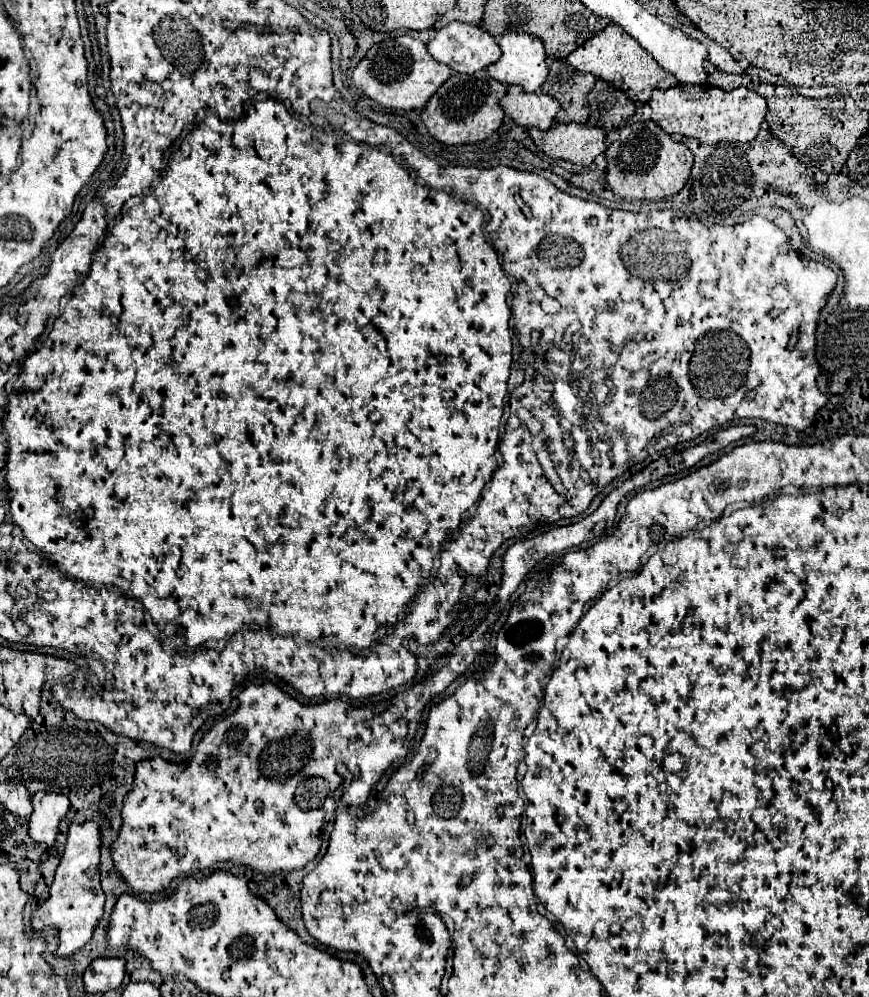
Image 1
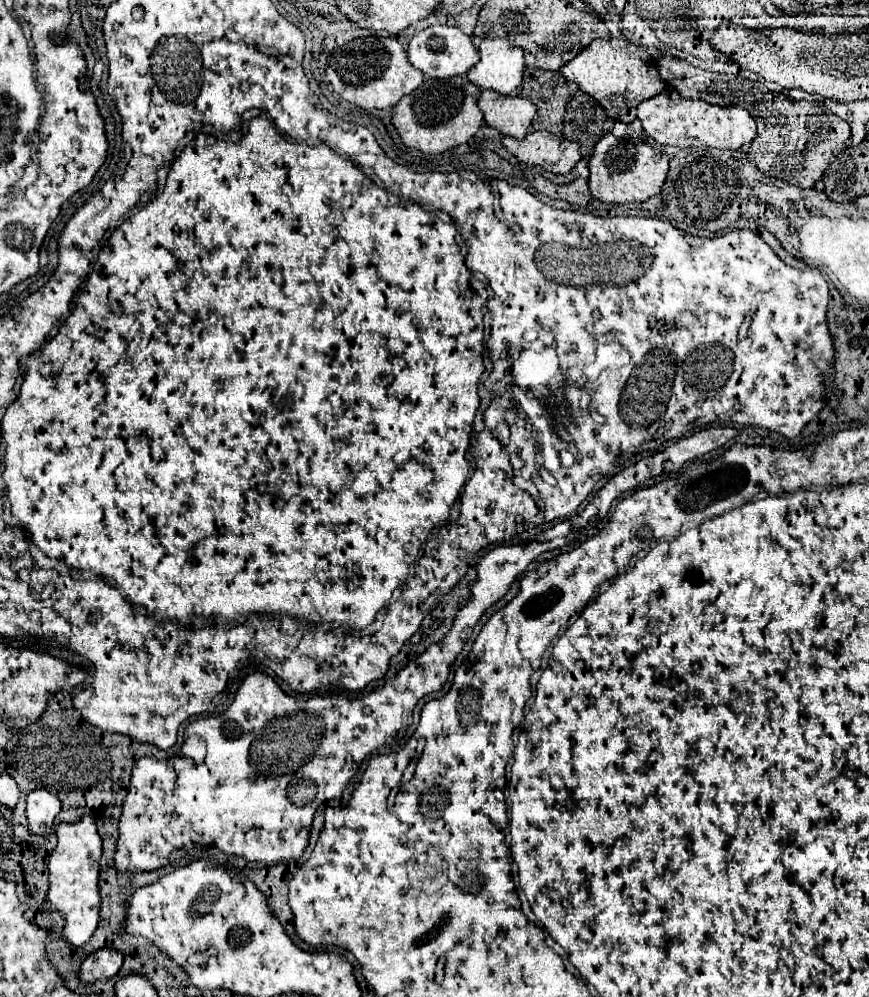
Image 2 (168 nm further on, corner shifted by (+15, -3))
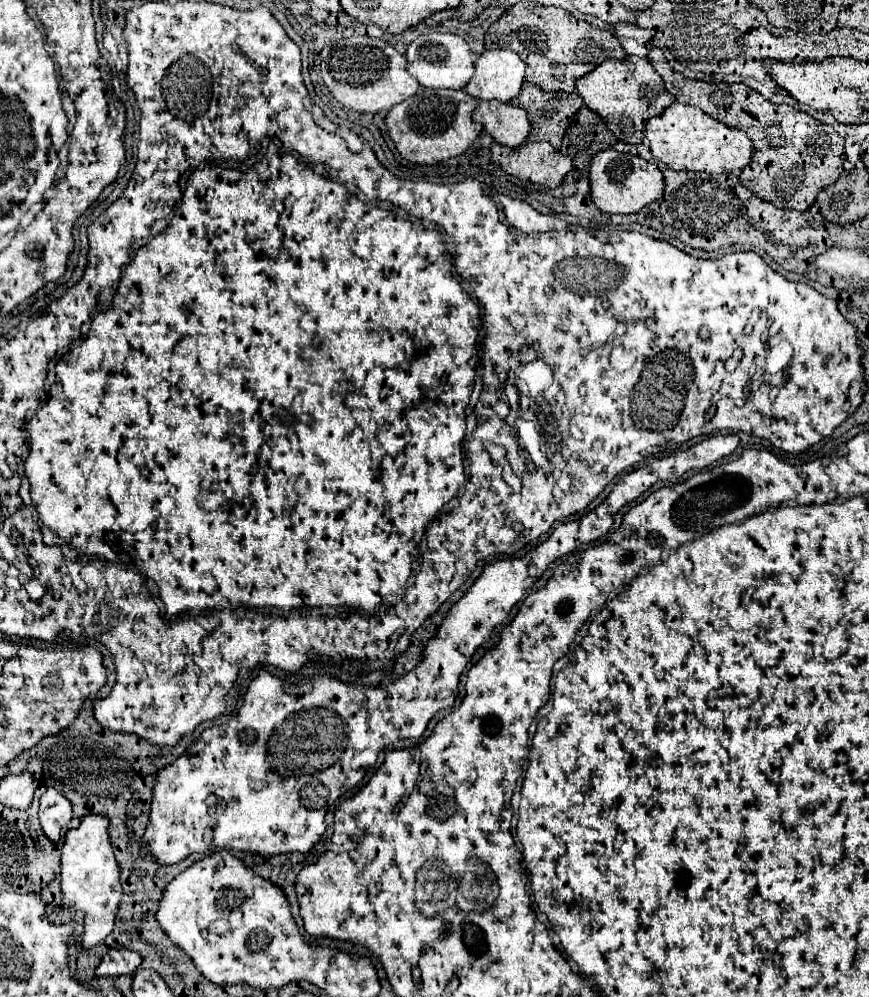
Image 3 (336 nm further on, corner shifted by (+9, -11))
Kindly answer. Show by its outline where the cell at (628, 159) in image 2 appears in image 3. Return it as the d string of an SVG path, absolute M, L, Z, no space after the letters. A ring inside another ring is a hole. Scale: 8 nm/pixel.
M607 148L591 160L589 184L591 184L591 200L601 212L631 214L639 212L643 206L659 198L659 192L663 192L663 174L655 162L647 162L641 156L631 156Z

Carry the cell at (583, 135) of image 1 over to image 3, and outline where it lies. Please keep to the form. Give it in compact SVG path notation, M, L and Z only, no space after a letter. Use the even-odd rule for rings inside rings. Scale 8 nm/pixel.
M525 142L519 148L491 144L491 160L507 174L545 188L557 188L571 170L571 158L555 152L547 142Z

